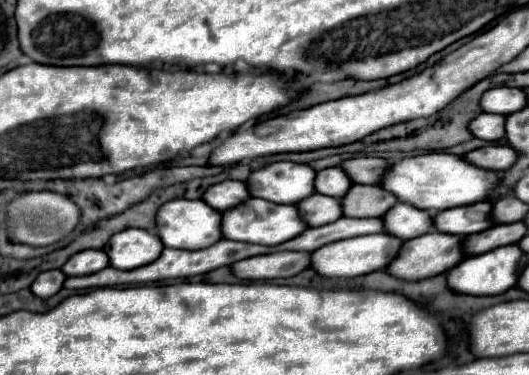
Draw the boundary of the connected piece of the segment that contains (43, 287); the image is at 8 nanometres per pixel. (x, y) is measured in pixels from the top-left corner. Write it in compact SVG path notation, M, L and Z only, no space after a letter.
M52 269L52 271L40 273L40 275L34 279L34 283L30 285L30 289L32 289L32 293L34 293L36 297L48 299L48 297L56 295L56 293L62 289L64 281L66 281L66 275L64 275L60 269Z

